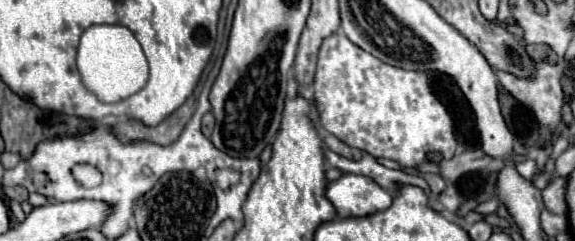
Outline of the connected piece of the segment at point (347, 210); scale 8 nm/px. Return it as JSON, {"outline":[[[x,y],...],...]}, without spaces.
{"outline":[[[342,175],[330,181],[326,197],[340,217],[364,217],[392,205],[392,195],[364,175]]]}

